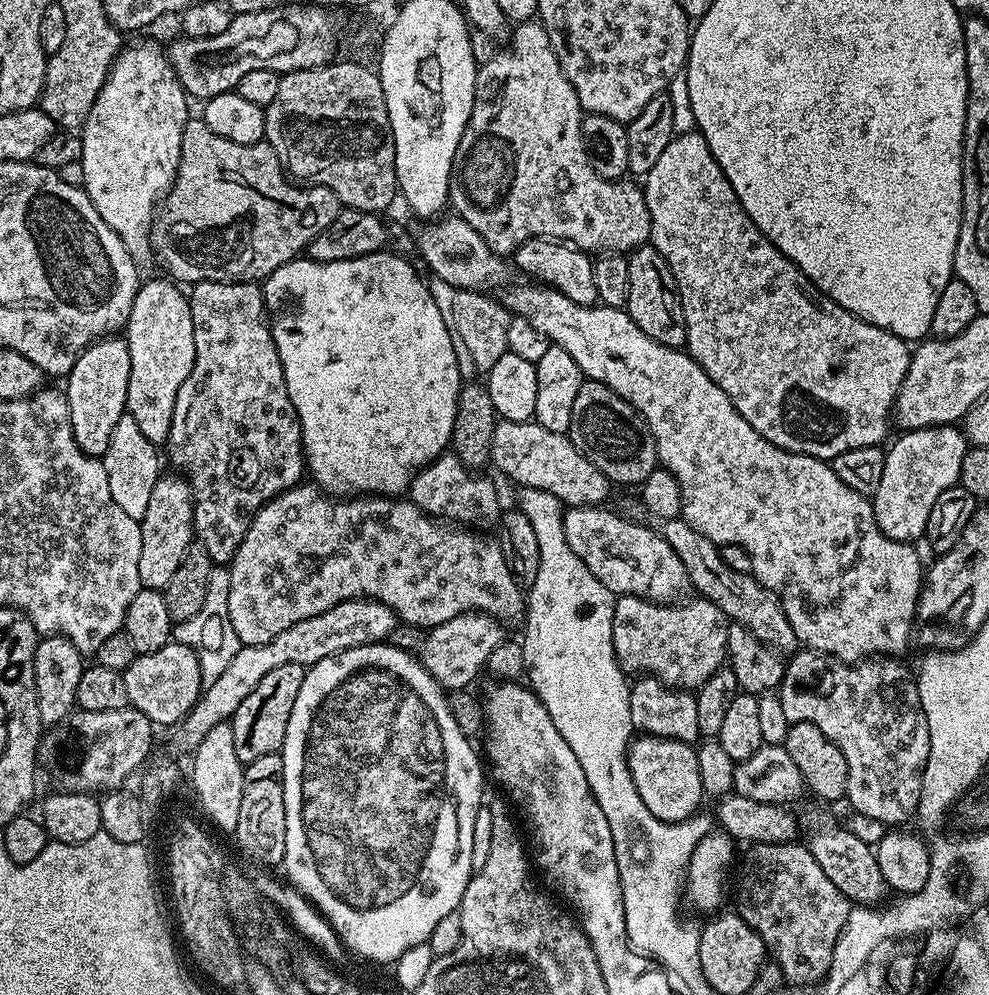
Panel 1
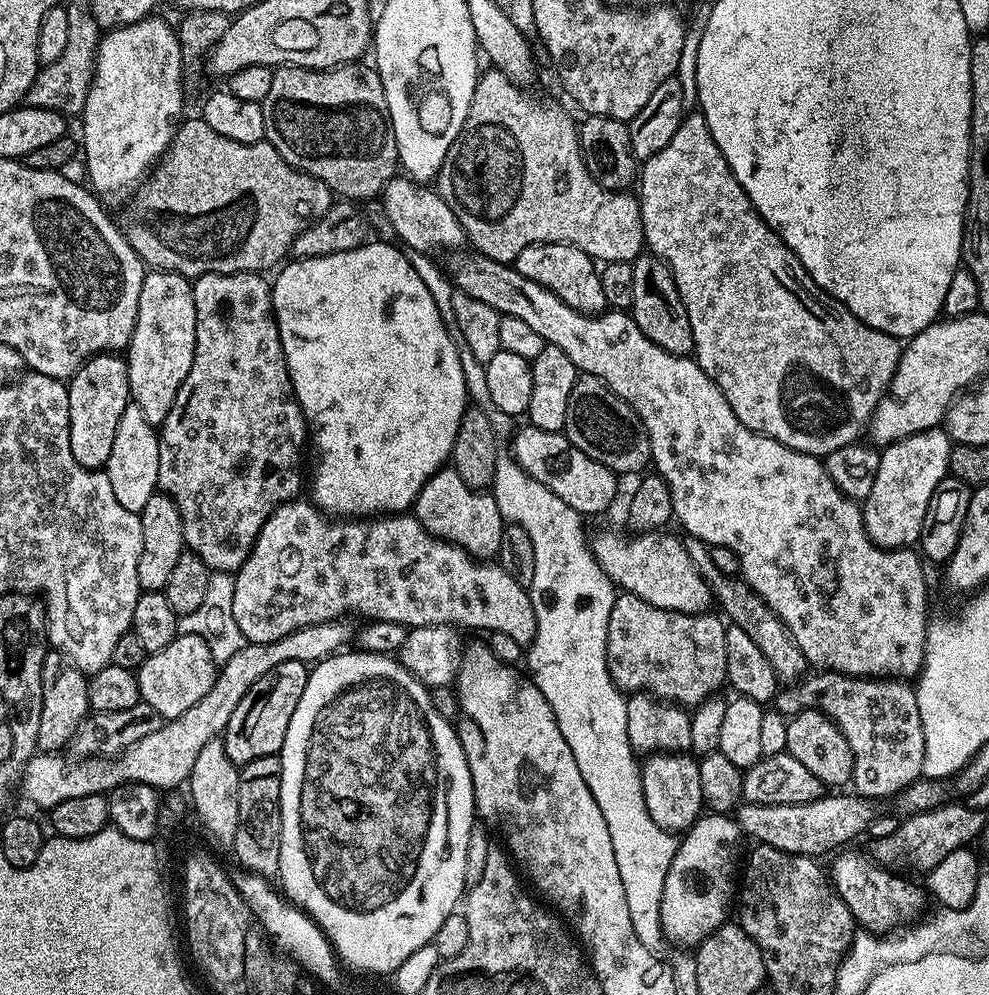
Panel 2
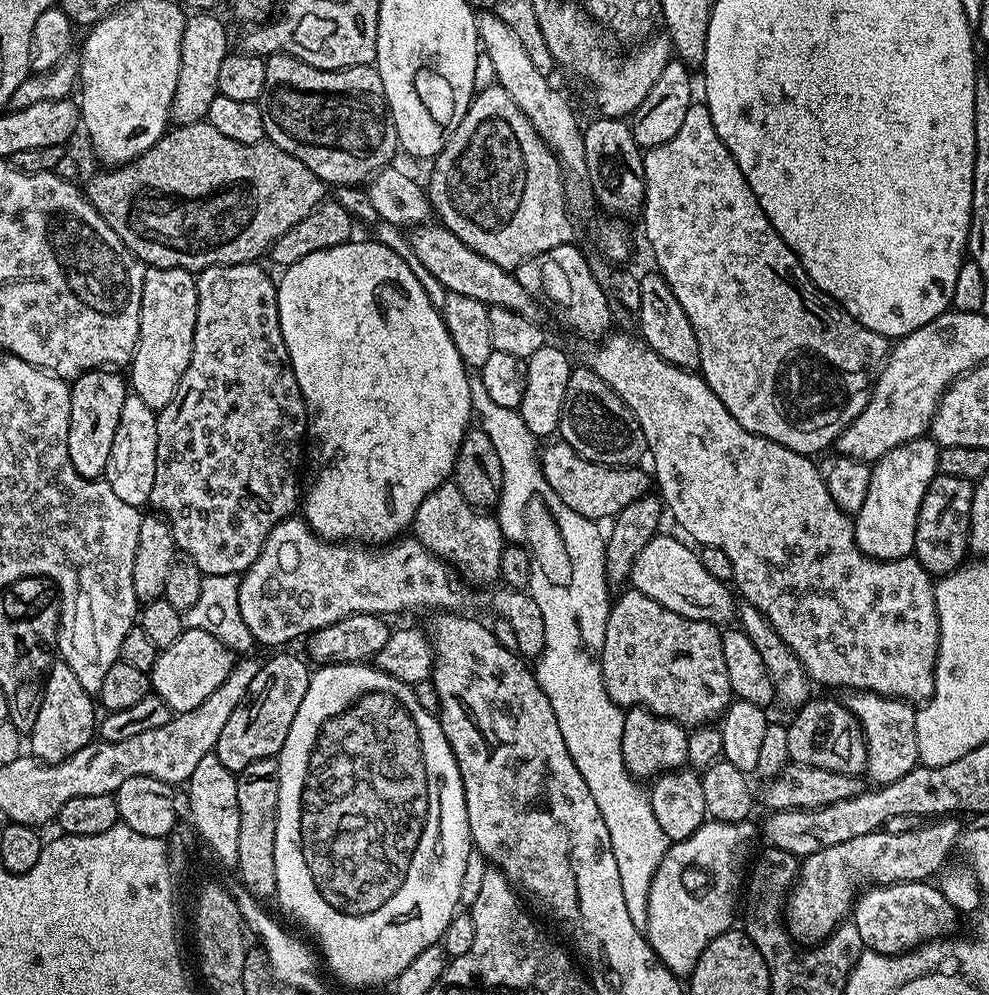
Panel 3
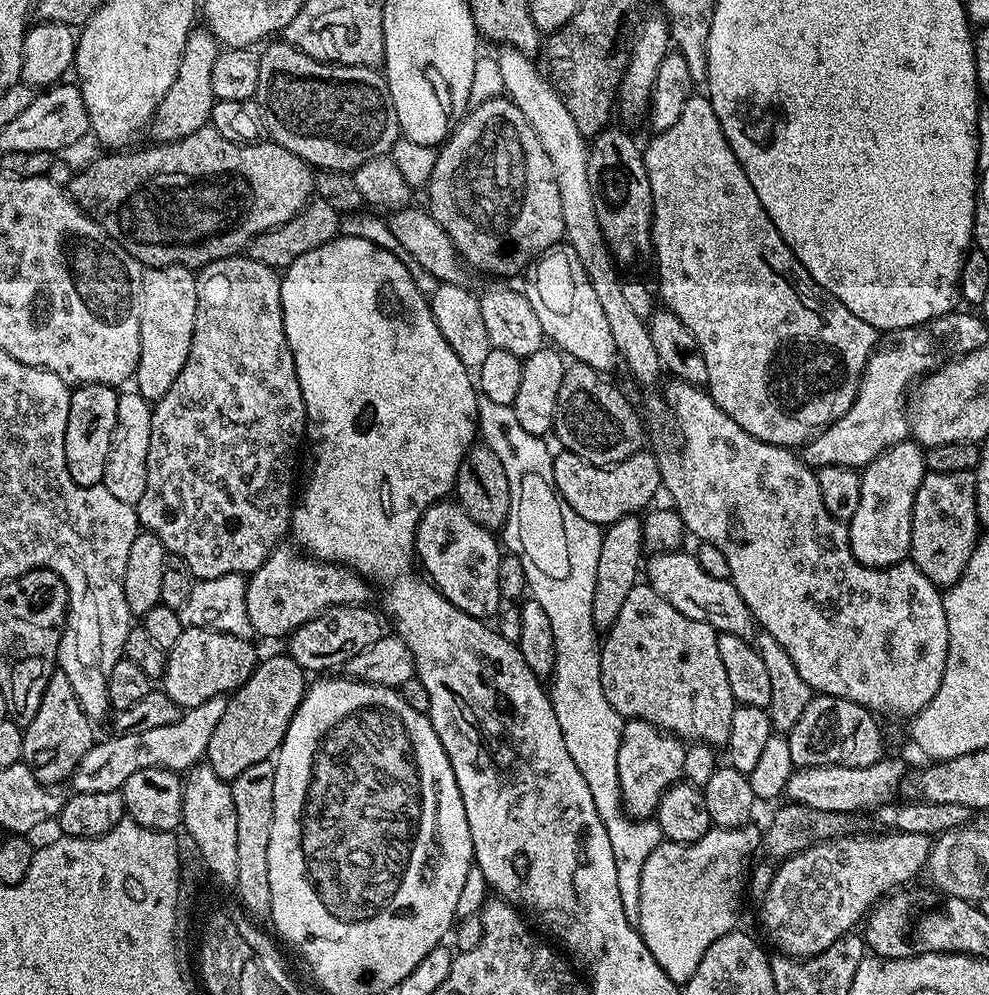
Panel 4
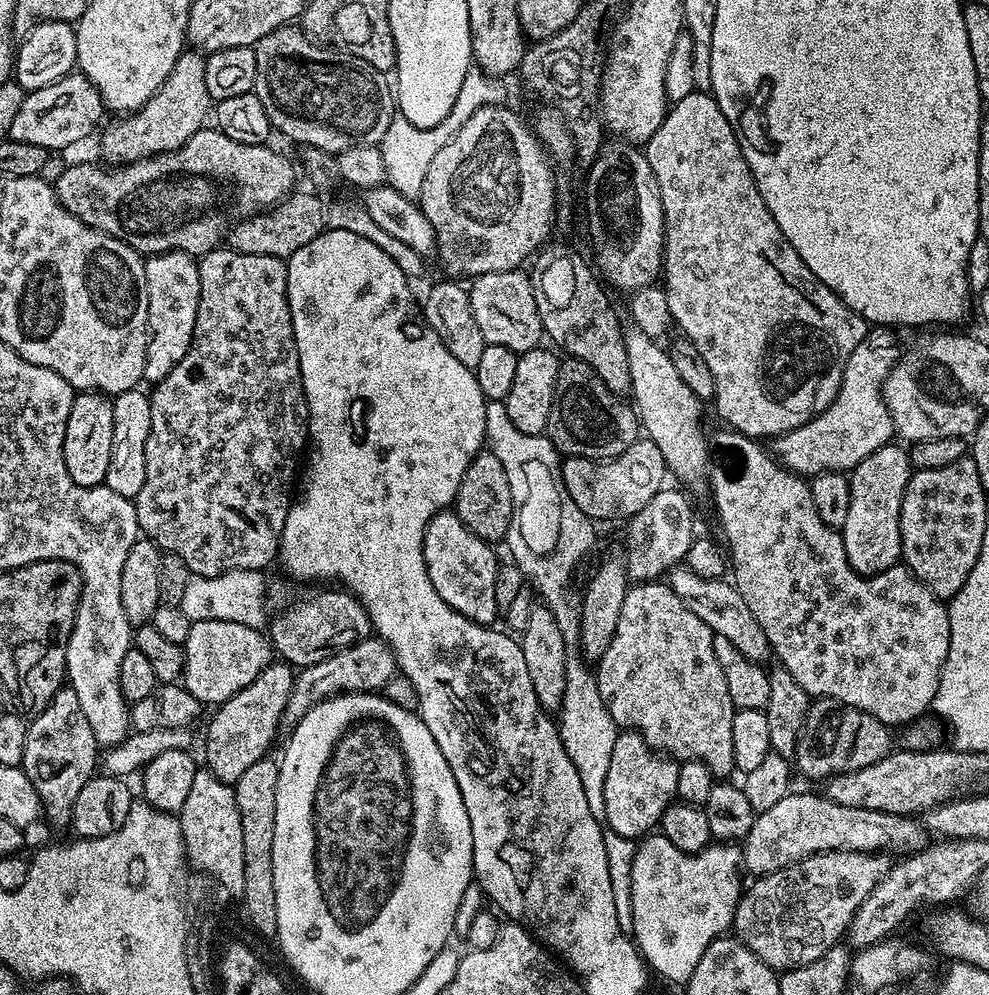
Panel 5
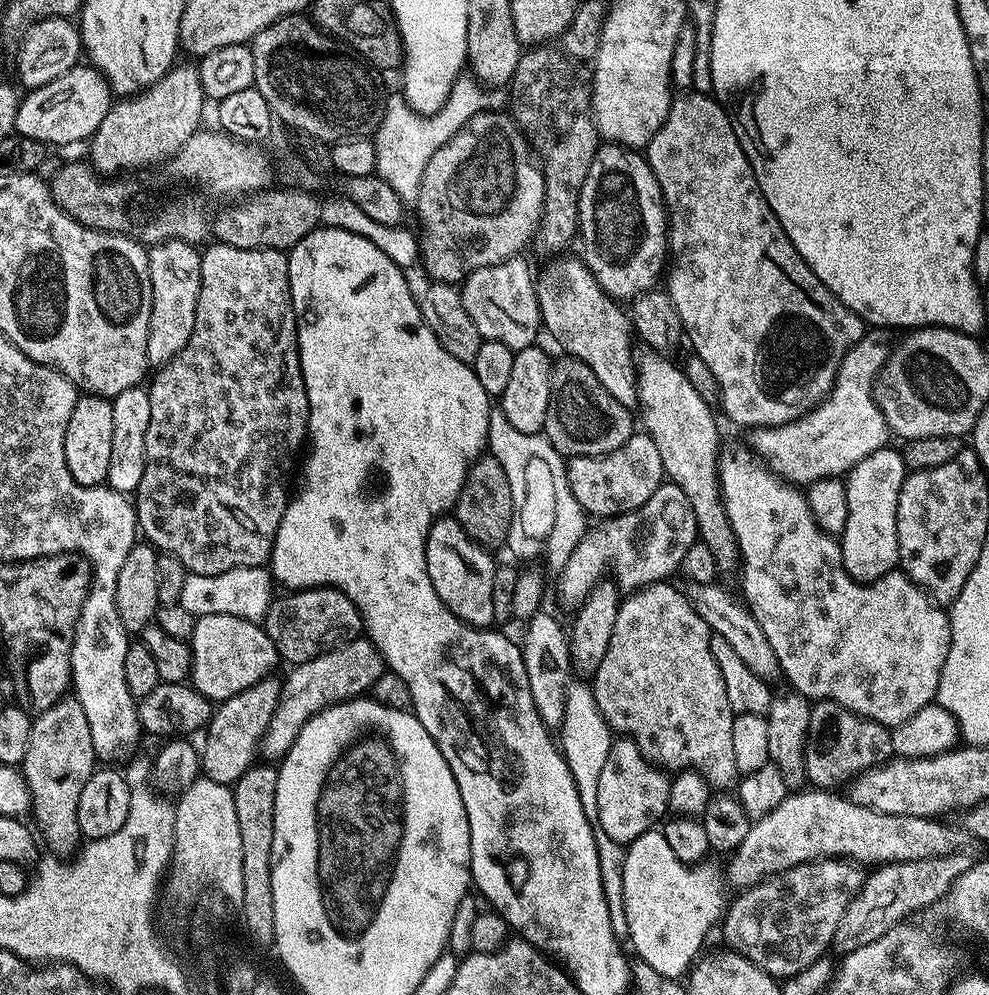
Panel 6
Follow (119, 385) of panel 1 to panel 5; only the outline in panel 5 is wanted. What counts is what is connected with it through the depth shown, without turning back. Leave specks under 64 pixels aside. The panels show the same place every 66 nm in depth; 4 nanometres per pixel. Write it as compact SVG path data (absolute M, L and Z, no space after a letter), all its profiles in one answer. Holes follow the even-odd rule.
M84 390L73 395L70 418L64 435L64 461L70 478L83 488L98 488L104 484L110 466L110 450L114 442L114 410L112 400L103 392Z

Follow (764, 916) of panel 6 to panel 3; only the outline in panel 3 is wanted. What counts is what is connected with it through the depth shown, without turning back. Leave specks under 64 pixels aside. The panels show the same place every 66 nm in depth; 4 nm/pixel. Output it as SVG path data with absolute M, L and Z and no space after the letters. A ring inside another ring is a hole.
M955 815L933 819L924 822L914 829L902 834L890 834L883 830L862 834L862 838L850 838L850 842L838 842L838 846L826 846L826 850L818 850L814 854L800 860L802 878L797 879L788 894L788 902L784 905L784 923L792 939L801 946L815 946L828 939L828 935L839 924L849 919L862 885L905 884L906 882L928 882L932 875L948 860L948 855L954 852L960 839L962 824Z

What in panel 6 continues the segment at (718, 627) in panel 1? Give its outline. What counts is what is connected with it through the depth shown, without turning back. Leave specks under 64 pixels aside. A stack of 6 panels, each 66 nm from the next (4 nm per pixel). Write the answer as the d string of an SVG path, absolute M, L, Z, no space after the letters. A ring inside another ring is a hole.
M661 582L649 584L647 588L641 588L619 601L617 618L614 623L614 630L610 636L610 642L606 654L602 657L601 665L598 666L596 675L590 680L590 687L596 706L602 718L613 733L634 741L640 747L640 753L645 759L656 768L668 774L677 774L682 771L696 772L706 781L708 787L713 790L728 790L737 783L738 773L734 766L734 745L730 739L732 729L733 710L730 706L730 698L726 698L726 682L722 682L722 670L718 670L718 662L714 662L714 654L710 654L710 638L713 633L710 631L706 621L696 613L695 606L687 595L684 596L672 585L672 582Z

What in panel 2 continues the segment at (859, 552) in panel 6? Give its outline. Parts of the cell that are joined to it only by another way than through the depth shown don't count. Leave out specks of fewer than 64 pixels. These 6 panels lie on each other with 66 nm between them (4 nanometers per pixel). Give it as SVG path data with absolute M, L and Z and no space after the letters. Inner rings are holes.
M931 428L887 445L880 452L878 475L874 477L874 486L870 489L870 494L862 501L866 534L879 548L912 548L919 541L926 510L938 486L949 475L948 463L953 447L954 442L948 436L947 431Z

